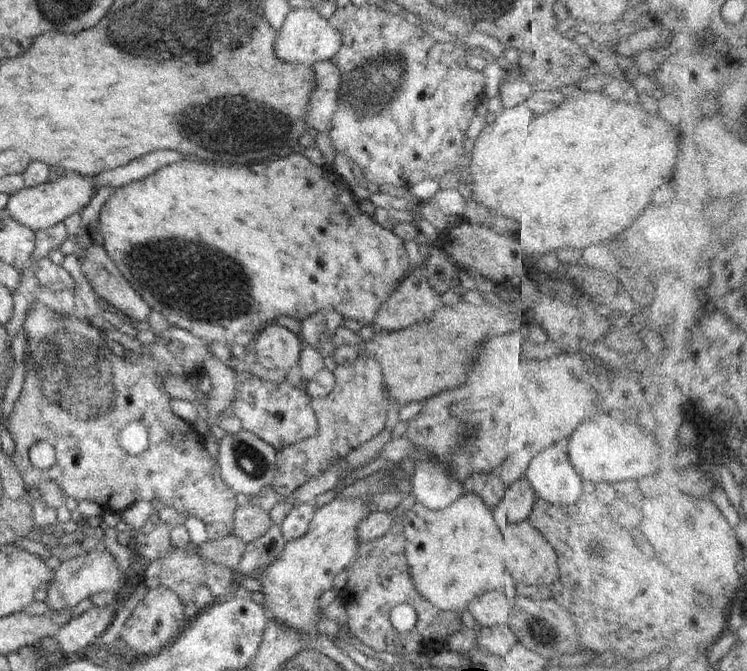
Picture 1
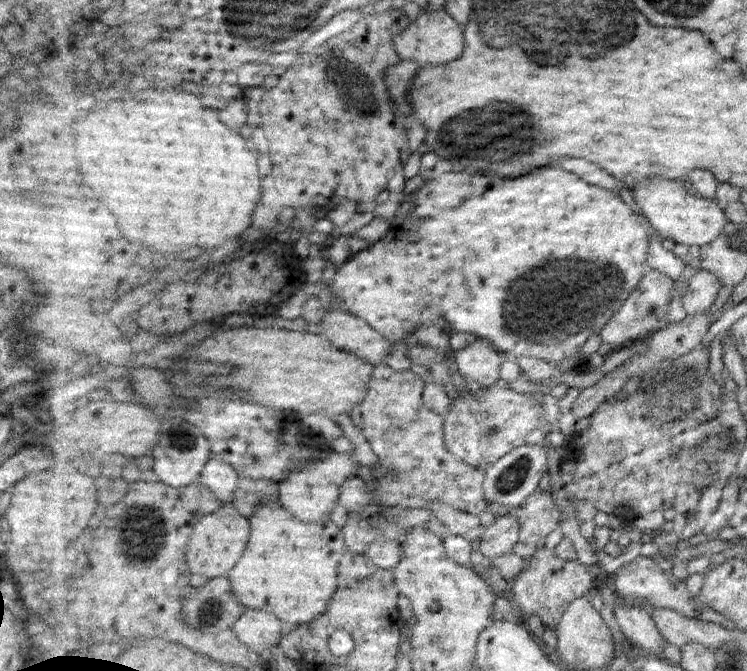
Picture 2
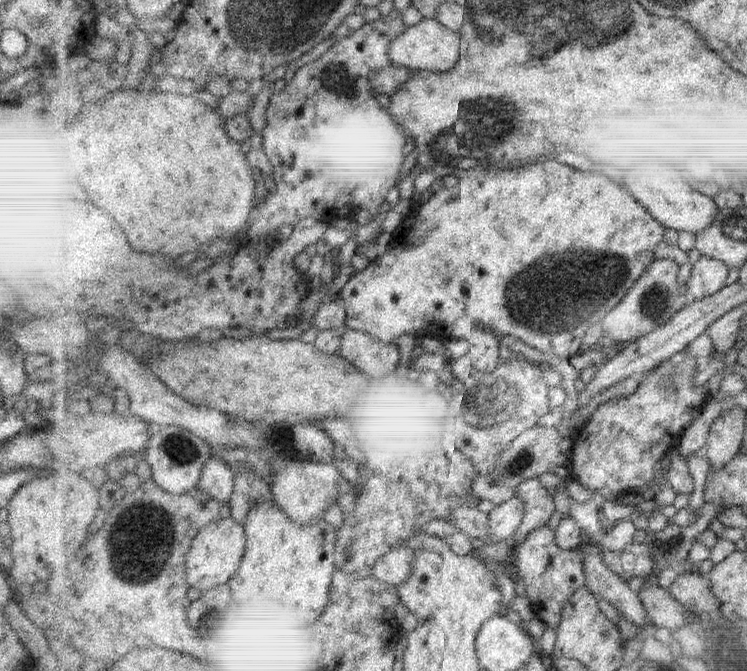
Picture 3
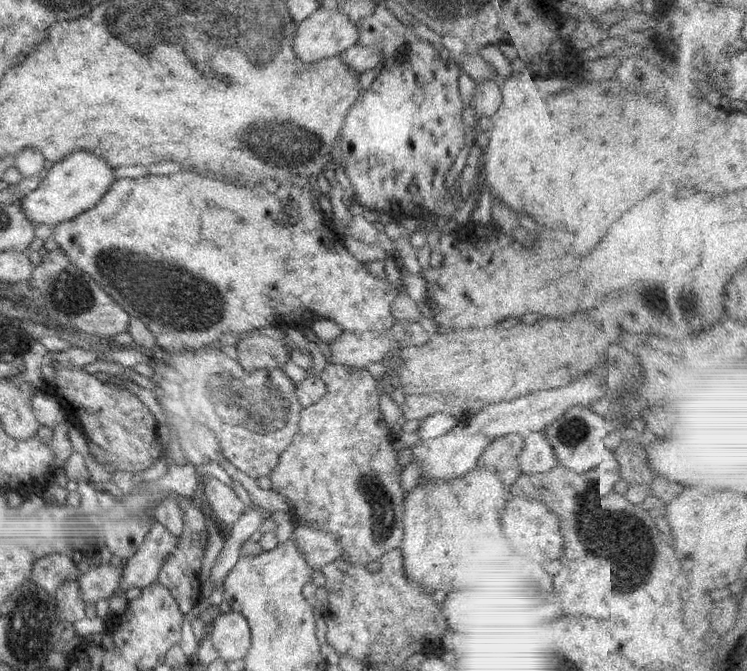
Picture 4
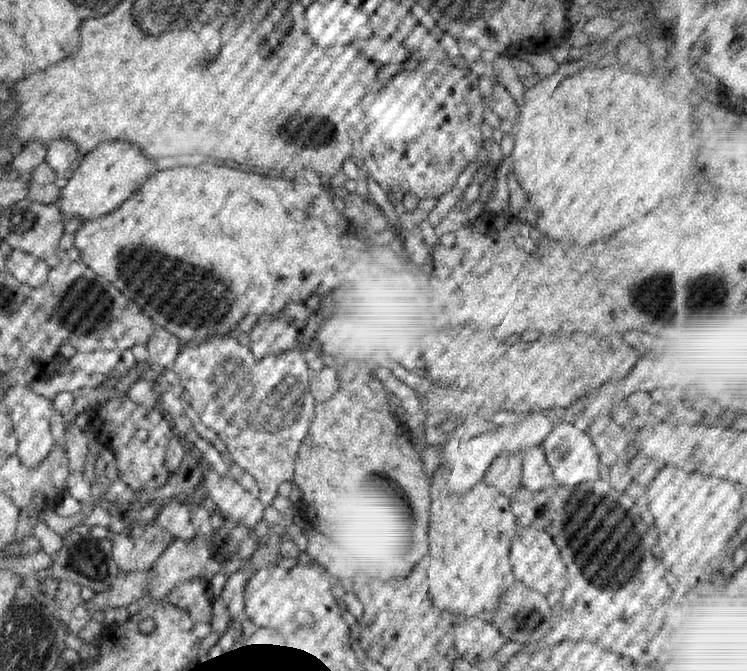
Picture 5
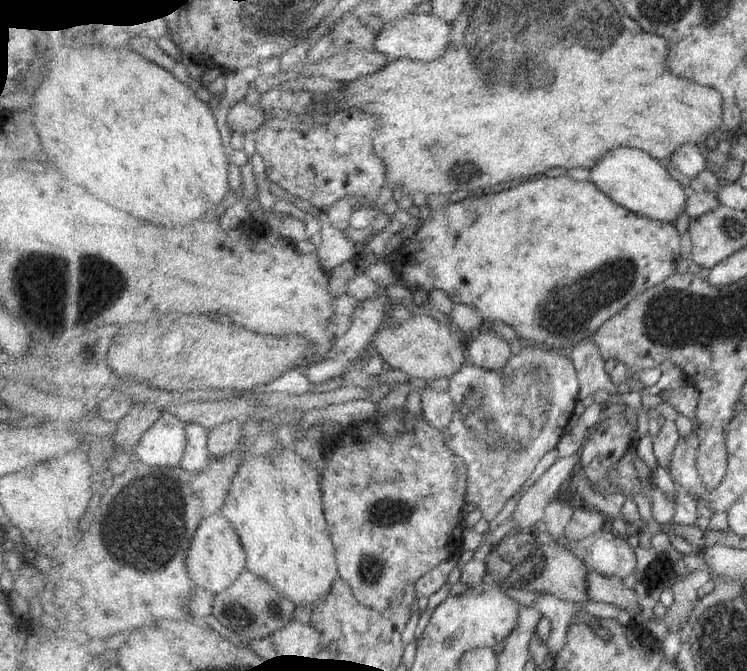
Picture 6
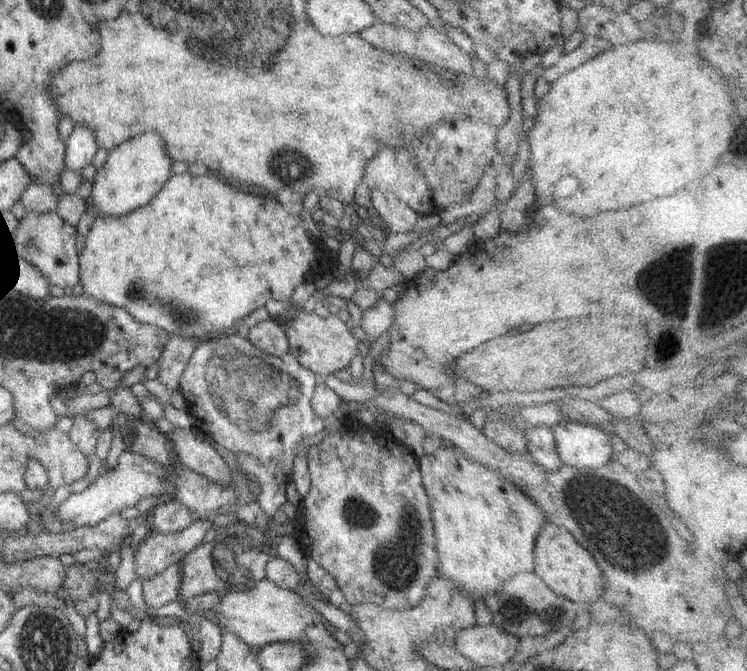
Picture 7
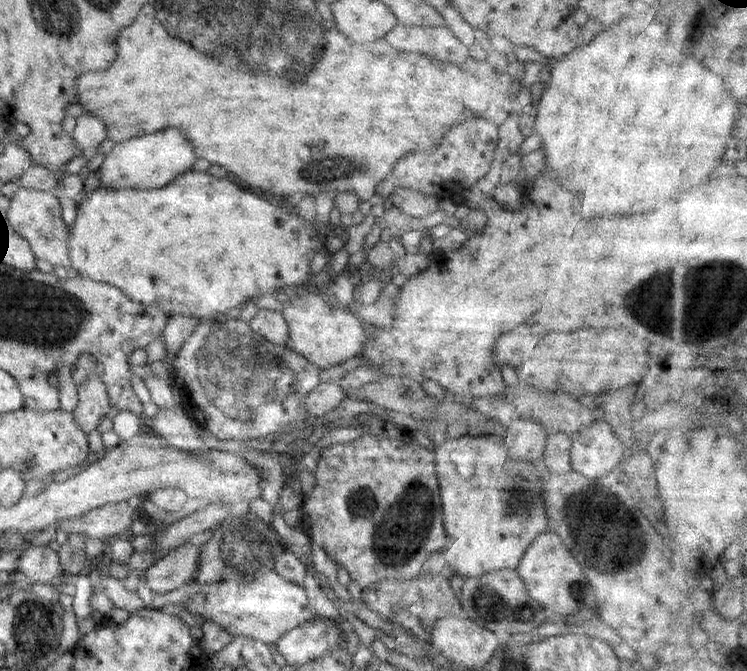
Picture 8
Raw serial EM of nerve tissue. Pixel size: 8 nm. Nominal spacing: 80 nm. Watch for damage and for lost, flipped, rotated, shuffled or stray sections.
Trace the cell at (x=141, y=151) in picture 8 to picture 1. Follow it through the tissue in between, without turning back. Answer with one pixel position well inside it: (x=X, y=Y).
(x=47, y=204)

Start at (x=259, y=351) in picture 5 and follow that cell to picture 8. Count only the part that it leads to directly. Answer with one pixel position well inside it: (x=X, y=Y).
(x=270, y=326)

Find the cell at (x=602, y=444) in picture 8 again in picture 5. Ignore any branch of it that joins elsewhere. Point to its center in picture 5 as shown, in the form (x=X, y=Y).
(x=569, y=456)

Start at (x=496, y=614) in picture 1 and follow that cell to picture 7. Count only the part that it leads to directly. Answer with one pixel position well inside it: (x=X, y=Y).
(x=484, y=646)

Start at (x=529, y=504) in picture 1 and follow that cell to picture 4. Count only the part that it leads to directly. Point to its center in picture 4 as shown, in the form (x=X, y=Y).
(x=535, y=457)

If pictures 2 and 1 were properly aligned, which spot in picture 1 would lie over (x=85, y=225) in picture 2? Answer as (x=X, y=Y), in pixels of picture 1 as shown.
(x=669, y=213)

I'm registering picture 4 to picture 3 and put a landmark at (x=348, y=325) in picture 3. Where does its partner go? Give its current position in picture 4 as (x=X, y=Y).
(x=392, y=320)

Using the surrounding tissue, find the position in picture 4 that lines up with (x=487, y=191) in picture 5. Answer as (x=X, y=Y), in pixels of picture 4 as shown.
(x=470, y=201)

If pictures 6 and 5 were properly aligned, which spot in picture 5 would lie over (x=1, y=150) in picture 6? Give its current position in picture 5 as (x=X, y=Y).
(x=744, y=163)

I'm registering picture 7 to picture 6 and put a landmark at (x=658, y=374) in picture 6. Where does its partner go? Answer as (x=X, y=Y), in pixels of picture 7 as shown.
(x=90, y=381)

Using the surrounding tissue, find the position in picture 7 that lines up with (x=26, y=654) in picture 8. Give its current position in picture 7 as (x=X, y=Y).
(x=39, y=665)

